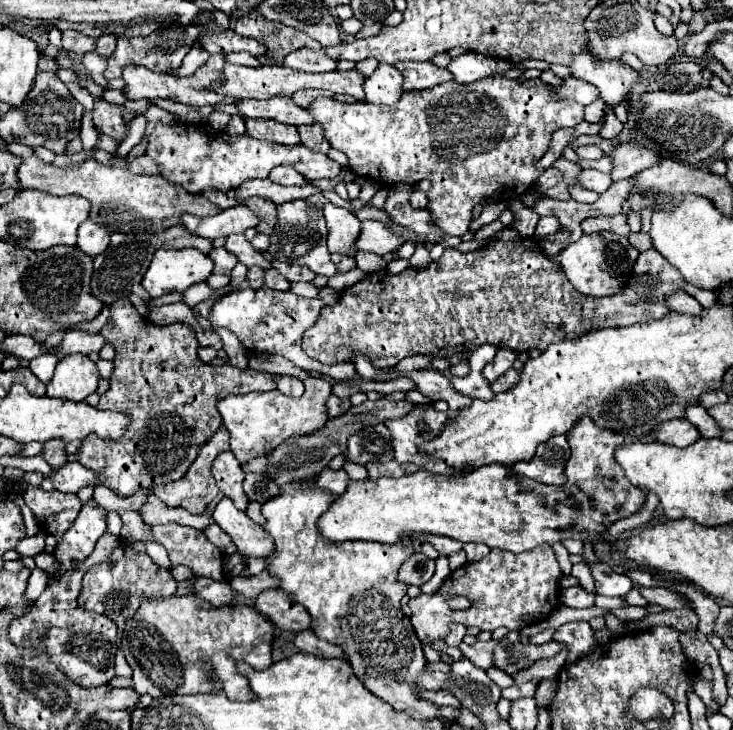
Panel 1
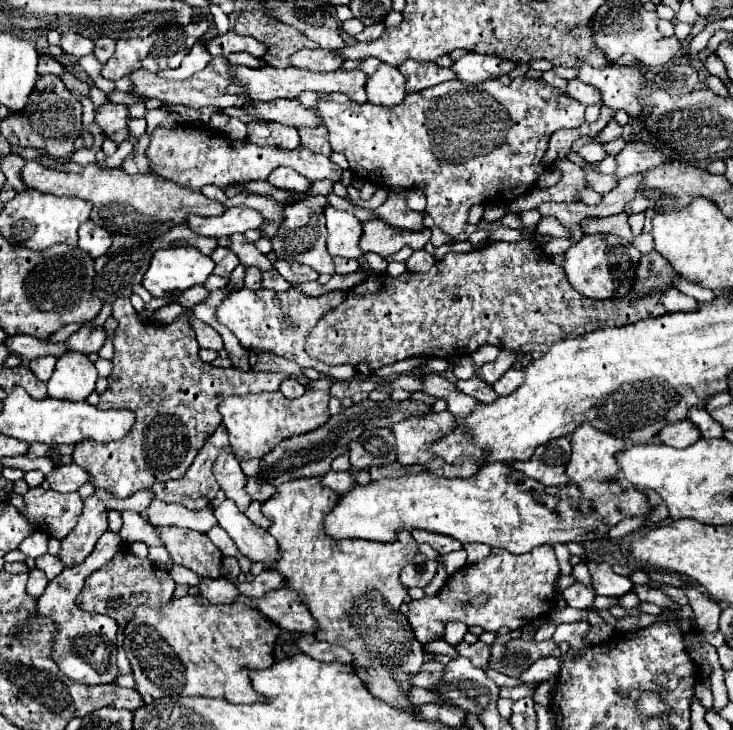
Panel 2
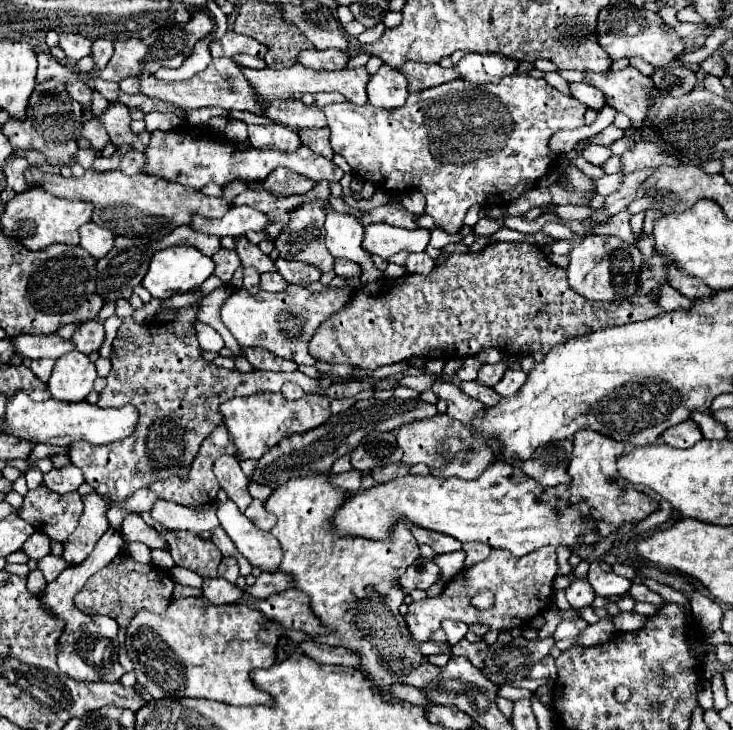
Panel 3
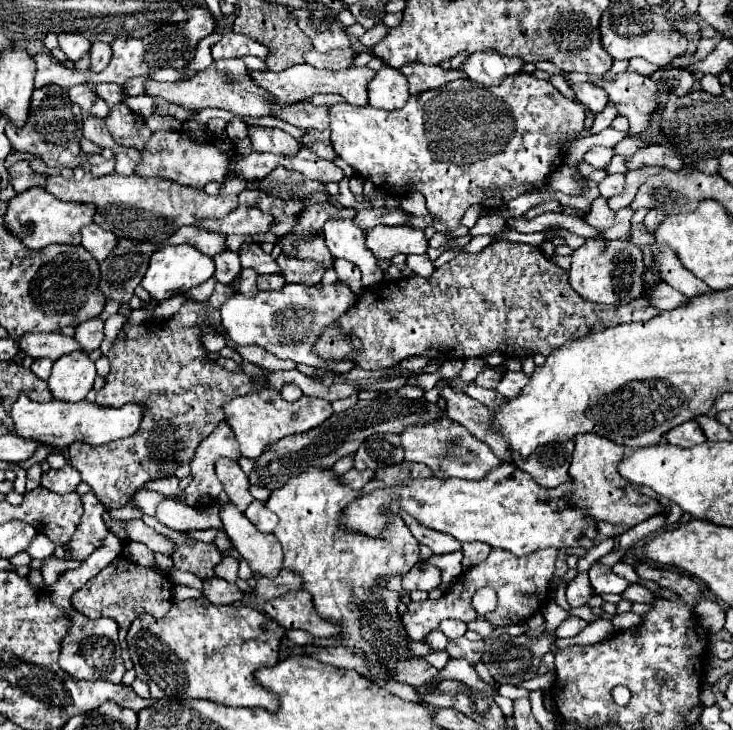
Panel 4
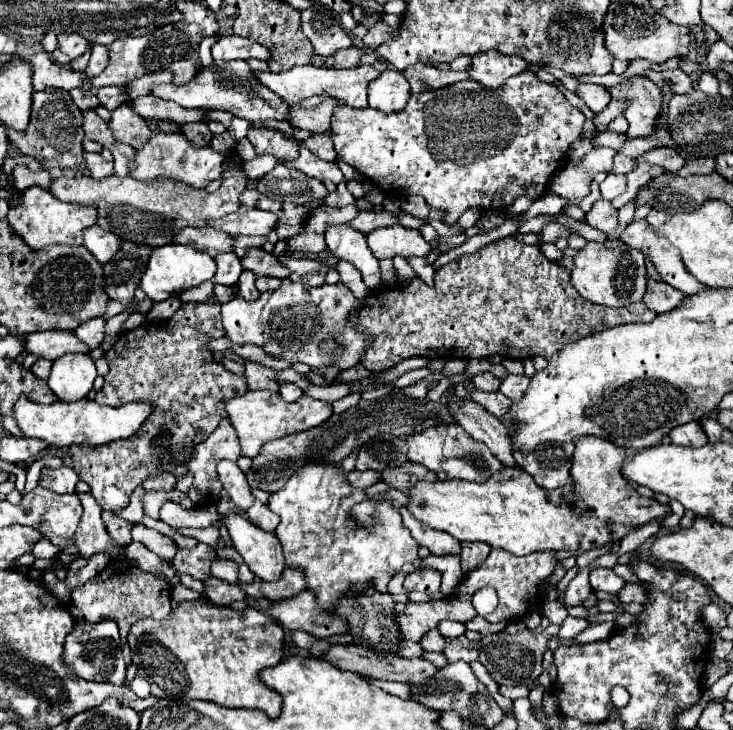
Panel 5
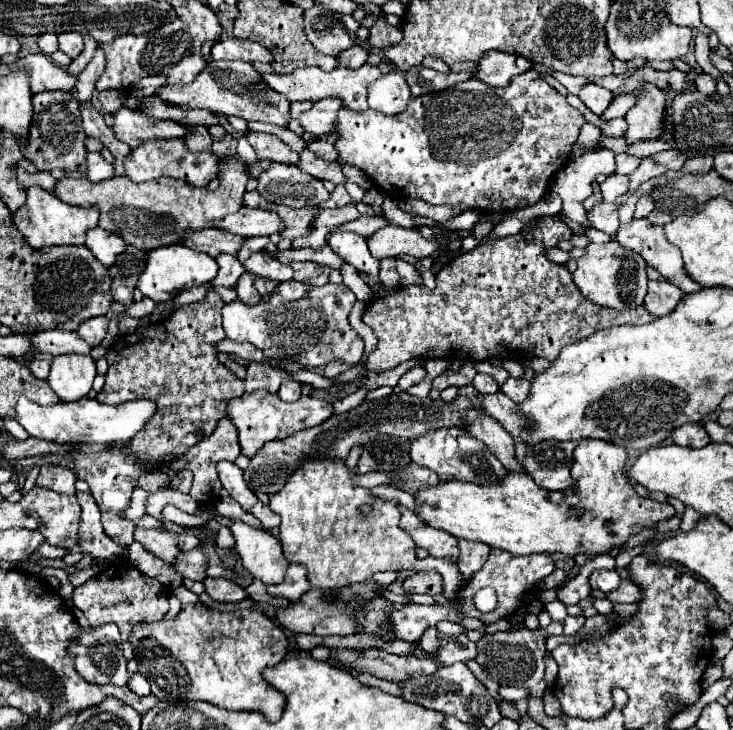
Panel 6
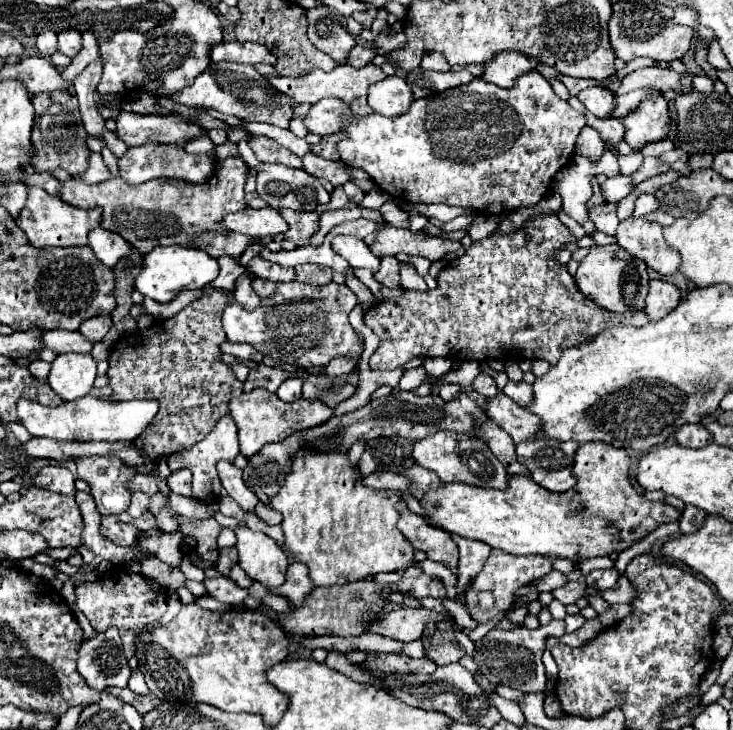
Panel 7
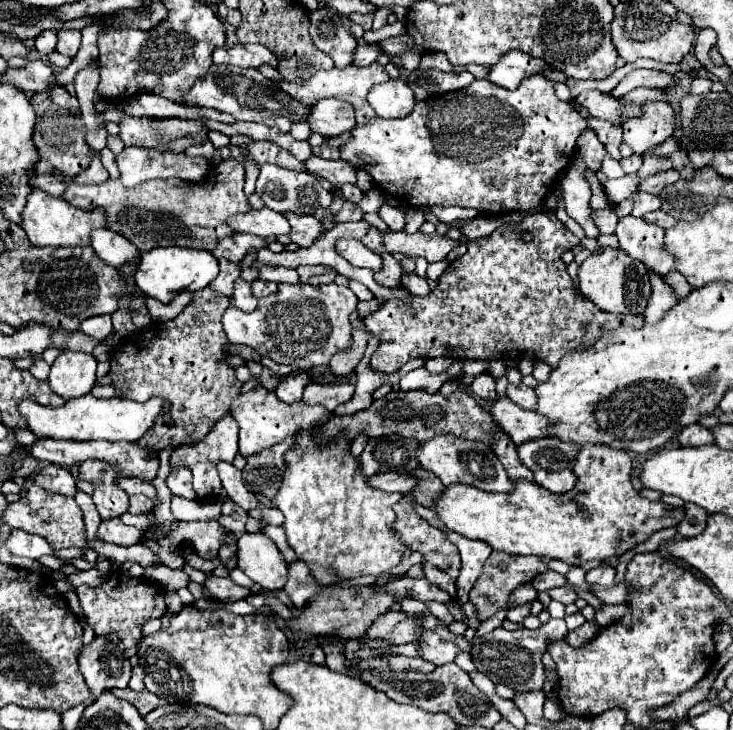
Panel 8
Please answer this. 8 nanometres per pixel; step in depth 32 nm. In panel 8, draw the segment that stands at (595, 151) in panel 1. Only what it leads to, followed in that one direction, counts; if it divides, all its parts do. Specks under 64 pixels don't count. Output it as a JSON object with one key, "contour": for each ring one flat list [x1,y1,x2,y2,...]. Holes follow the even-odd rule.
{"contour":[[576,158,576,162,568,170,558,175,558,178,562,178,558,180,558,186,564,192,564,204,566,204,568,216,582,226,582,230,586,232,586,238,598,238,600,230,592,220,590,188,588,188,588,182,584,180,586,170,588,168,582,164,582,160],[606,158,604,162,602,162,602,168,600,168,608,178,620,178,622,174,624,174,624,170,622,170,622,166,616,162,616,160,612,160,612,158]]}

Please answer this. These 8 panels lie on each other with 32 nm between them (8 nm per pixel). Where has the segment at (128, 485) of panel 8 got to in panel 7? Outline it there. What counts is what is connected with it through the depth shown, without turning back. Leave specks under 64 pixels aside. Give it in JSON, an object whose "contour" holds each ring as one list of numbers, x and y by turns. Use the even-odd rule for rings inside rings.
{"contour":[[134,476,134,480,126,482,126,488,130,492,146,492,148,496,154,496,158,492,158,486,156,486,156,476]]}

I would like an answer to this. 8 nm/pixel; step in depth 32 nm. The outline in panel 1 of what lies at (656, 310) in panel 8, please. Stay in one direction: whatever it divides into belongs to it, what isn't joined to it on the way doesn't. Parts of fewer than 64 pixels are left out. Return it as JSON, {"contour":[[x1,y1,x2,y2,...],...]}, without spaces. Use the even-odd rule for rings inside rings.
{"contour":[[682,290,670,292,670,294,666,296,666,306,668,306,670,310,684,312,684,314,700,314,700,312,702,312,702,306,700,306,694,298,686,296,686,292,682,292]]}

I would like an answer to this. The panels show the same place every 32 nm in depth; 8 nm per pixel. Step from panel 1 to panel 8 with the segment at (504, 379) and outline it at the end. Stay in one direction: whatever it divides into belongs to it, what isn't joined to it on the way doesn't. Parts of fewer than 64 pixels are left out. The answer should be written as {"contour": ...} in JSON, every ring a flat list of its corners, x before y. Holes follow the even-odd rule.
{"contour":[[510,384,508,390,506,390,506,394,520,408,524,408,524,410,536,410,536,394,526,384,518,384,518,386]]}

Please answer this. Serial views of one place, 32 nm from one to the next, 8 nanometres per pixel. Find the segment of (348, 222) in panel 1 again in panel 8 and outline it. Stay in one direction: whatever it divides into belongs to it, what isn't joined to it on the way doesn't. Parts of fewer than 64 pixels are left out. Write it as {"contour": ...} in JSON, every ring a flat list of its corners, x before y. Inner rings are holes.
{"contour":[[338,240,336,250,340,256,344,256,352,266,358,268,370,268,372,272,382,270,382,258,368,250,360,240]]}

